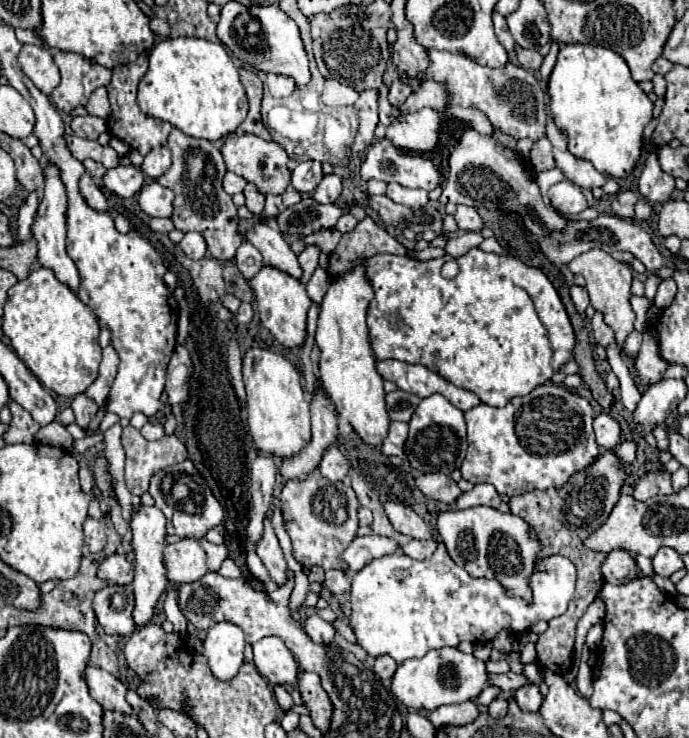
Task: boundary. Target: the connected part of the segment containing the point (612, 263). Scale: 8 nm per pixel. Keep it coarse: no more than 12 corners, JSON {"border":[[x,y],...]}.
{"border":[[604,249],[568,263],[624,343],[634,331],[630,265]]}

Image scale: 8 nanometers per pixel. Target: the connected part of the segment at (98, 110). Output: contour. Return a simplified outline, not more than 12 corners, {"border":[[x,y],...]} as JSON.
{"border":[[106,87],[96,89],[85,108],[94,117],[108,117],[111,107]]}

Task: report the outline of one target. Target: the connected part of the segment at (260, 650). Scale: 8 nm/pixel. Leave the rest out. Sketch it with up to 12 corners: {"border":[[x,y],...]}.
{"border":[[284,641],[254,643],[254,665],[270,683],[292,685],[298,665]]}

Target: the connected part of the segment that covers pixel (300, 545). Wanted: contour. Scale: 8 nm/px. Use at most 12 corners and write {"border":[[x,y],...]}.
{"border":[[320,469],[286,481],[280,509],[300,565],[346,569],[352,487]]}

